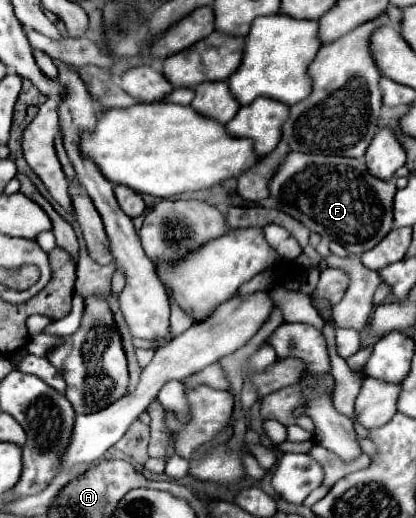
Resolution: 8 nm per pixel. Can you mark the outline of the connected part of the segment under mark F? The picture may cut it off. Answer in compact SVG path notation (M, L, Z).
M289 152L269 184L269 202L305 224L311 232L341 244L349 254L363 254L393 228L395 184L367 172L361 158Z

